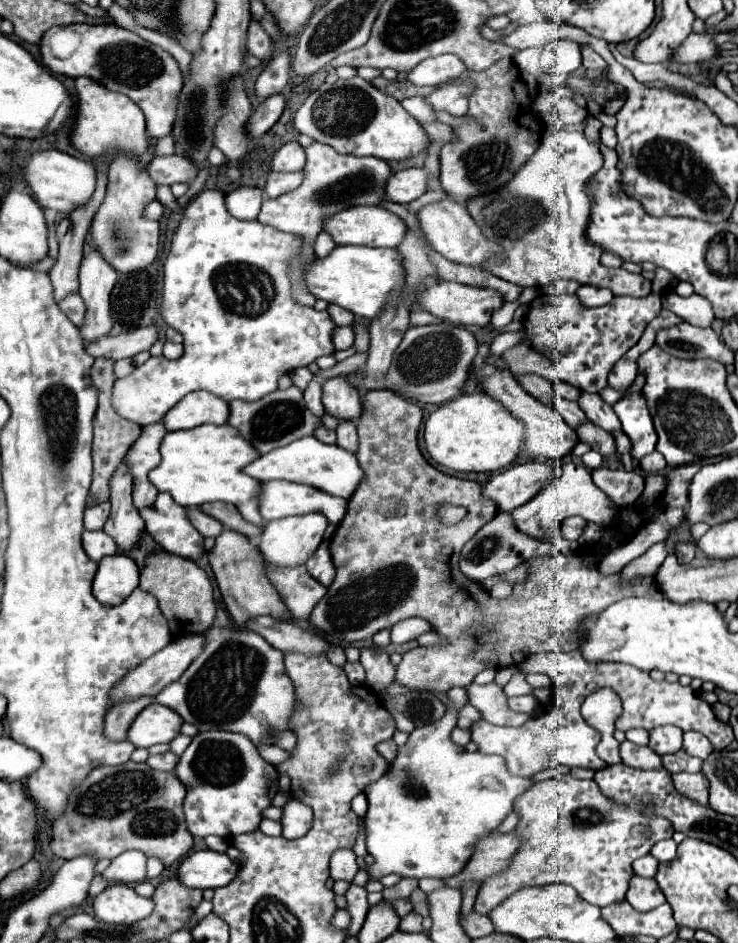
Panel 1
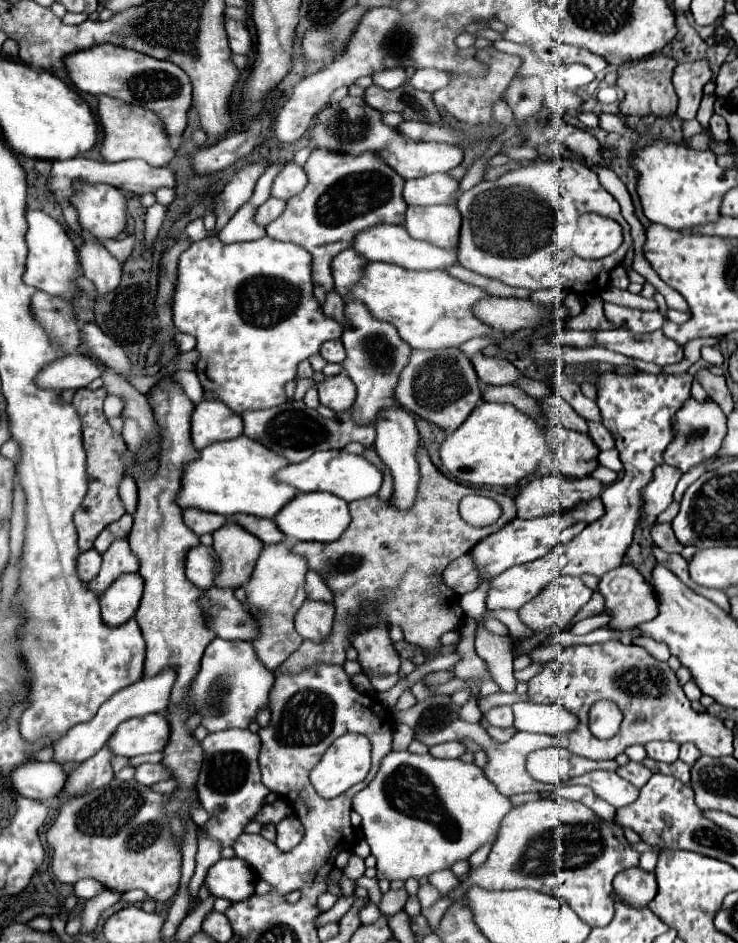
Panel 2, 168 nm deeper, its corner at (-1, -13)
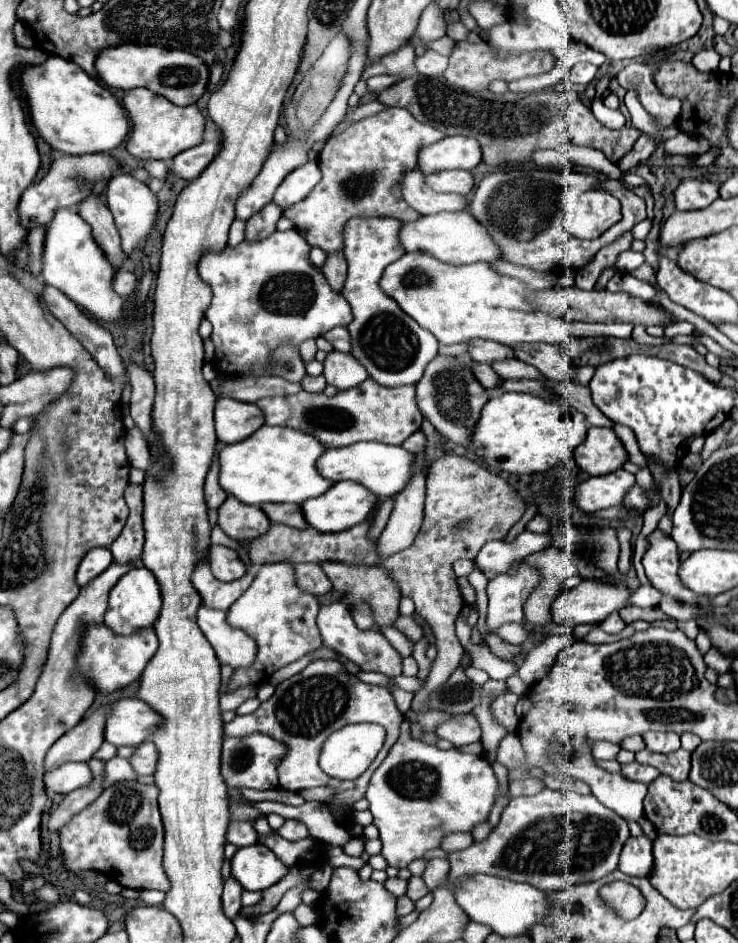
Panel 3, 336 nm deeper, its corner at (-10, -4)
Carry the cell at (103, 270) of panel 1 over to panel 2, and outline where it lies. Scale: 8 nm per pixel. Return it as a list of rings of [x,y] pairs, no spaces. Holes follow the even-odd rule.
[[[86,241],[80,247],[80,265],[86,279],[90,279],[96,287],[98,299],[106,293],[114,291],[120,285],[122,263],[116,261],[102,245]]]

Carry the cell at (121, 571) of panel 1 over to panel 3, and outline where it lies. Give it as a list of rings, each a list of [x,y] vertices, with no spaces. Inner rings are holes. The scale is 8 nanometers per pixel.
[[[135,566],[127,574],[123,574],[123,578],[117,580],[117,586],[111,588],[109,606],[105,612],[105,626],[113,634],[127,636],[137,630],[153,628],[155,620],[159,618],[159,610],[161,610],[161,590],[159,590],[157,578],[145,566]]]

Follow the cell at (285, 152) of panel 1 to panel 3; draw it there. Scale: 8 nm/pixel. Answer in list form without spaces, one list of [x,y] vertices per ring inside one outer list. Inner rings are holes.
[[[307,162],[305,166],[301,166],[301,170],[295,170],[289,178],[285,178],[285,182],[281,182],[273,202],[281,210],[287,210],[289,206],[307,198],[307,194],[315,188],[319,180],[321,180],[321,170],[317,162]]]

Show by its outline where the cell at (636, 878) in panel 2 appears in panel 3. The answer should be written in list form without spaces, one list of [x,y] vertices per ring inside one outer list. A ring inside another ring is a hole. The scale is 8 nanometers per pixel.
[[[629,836],[621,850],[619,858],[619,870],[629,876],[649,876],[653,868],[653,842],[647,836]]]

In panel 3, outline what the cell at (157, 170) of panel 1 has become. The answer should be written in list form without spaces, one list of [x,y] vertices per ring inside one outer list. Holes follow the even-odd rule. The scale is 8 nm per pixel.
[[[83,154],[83,156],[59,156],[53,164],[51,170],[43,176],[39,184],[31,184],[21,200],[19,200],[19,222],[25,228],[31,228],[31,224],[37,218],[37,226],[49,224],[59,208],[75,208],[81,198],[85,198],[85,192],[89,188],[85,184],[95,184],[97,180],[109,180],[115,172],[119,170],[119,164],[105,154]]]

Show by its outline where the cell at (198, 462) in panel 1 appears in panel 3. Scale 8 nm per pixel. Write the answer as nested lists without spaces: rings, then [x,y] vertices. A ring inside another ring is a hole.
[[[261,426],[253,436],[243,442],[225,444],[219,452],[219,482],[227,494],[233,494],[245,504],[265,502],[295,502],[301,504],[309,498],[321,496],[333,486],[317,470],[317,458],[325,446],[311,434],[283,426]]]

